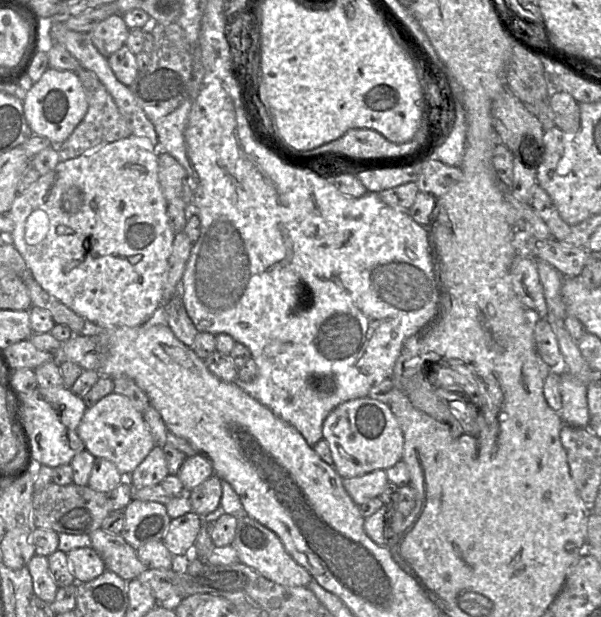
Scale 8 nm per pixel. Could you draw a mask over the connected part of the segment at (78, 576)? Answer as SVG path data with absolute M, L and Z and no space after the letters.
M93 548L73 549L67 556L77 583L89 582L106 571L103 559Z

